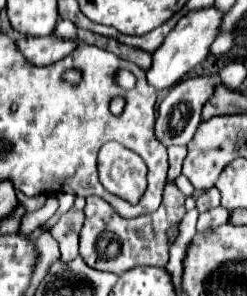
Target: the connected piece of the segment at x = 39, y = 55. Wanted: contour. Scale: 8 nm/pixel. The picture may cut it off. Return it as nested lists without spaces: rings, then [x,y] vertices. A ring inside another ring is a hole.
[[[17,36],[17,46],[35,62],[37,66],[49,66],[51,62],[59,62],[67,54],[71,54],[79,42],[77,40],[65,40],[65,38],[31,38],[31,36]]]

